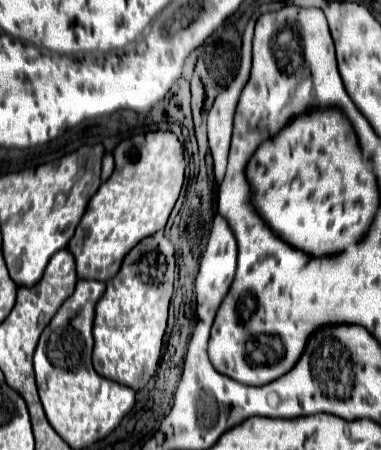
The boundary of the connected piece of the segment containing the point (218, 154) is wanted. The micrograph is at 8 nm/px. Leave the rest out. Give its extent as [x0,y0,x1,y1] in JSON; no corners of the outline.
[206,18,256,182]

